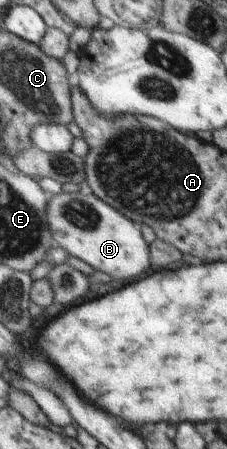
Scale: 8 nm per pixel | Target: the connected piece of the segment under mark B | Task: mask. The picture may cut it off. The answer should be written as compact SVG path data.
M89 190L72 193L52 191L48 219L55 244L64 248L70 256L87 262L95 271L109 274L112 280L134 282L152 270L150 245L144 239L139 225Z

